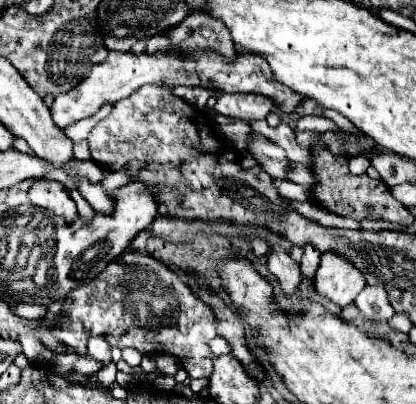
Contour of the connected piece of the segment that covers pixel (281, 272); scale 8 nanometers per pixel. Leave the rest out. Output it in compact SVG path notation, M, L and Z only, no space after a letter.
M280 248L268 252L266 258L268 258L268 270L276 276L282 292L286 296L294 296L300 290L300 280L302 280L298 264Z

